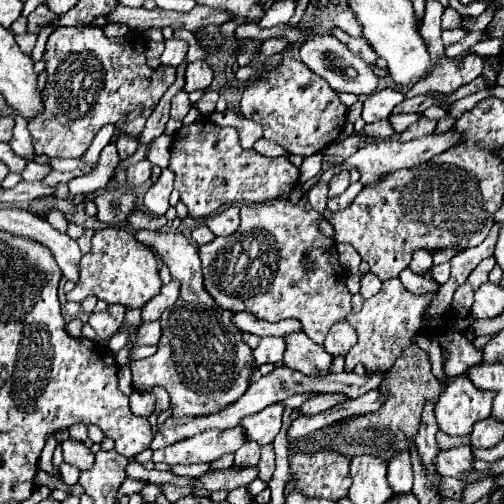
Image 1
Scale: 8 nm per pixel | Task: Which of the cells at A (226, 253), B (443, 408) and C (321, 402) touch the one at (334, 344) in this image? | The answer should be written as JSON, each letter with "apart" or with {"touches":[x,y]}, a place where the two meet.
{"A":{"touches":[330,328]},"B":"apart","C":"apart"}

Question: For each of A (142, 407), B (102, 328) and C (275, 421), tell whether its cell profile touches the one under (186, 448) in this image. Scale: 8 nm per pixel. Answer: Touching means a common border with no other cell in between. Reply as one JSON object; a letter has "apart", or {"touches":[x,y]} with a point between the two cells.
{"A":"apart","B":"apart","C":{"touches":[245,430]}}

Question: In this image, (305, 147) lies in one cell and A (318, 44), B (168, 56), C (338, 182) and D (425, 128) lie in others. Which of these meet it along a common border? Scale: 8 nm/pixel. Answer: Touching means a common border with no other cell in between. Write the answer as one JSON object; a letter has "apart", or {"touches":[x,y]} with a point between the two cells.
{"A":{"touches":[318,74]},"B":"apart","C":"apart","D":"apart"}

